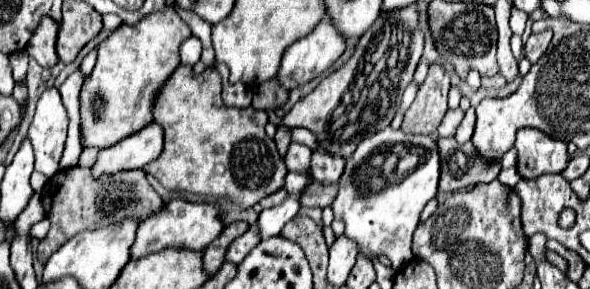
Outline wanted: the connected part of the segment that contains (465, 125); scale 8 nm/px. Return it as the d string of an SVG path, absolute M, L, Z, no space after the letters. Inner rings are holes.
M469 108L469 110L465 112L465 118L463 118L461 126L457 128L455 140L457 140L457 142L469 142L471 136L473 136L473 130L475 130L475 108Z

